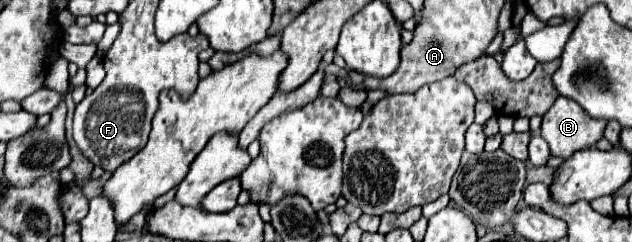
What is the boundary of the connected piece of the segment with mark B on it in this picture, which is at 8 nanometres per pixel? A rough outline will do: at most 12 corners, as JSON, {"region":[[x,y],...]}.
{"region":[[558,96],[542,116],[540,136],[566,160],[604,136],[596,120]]}

